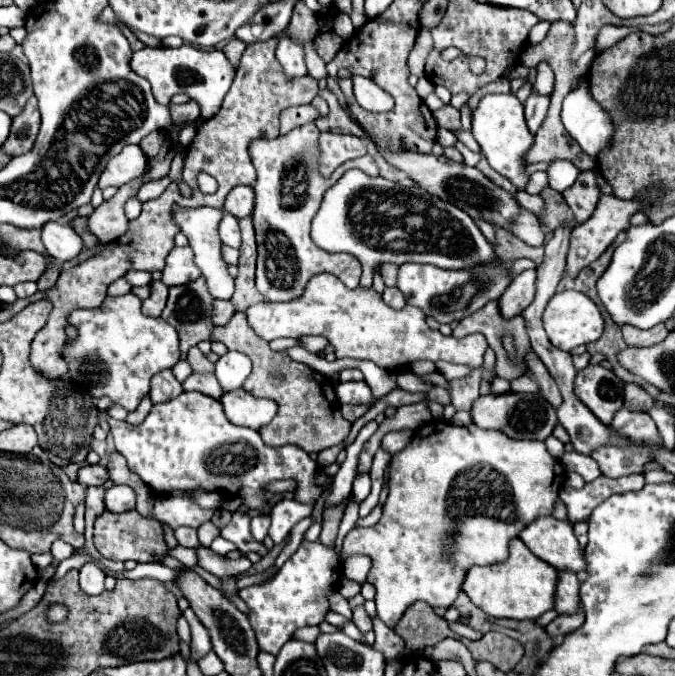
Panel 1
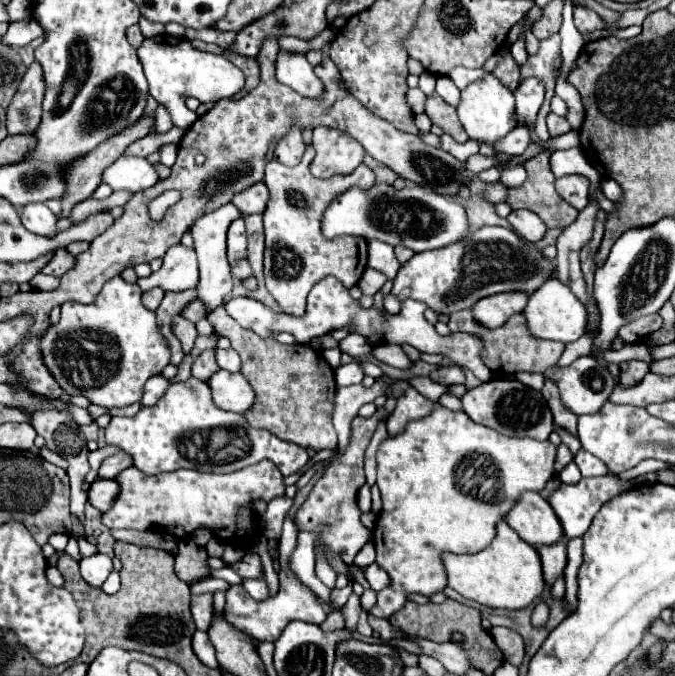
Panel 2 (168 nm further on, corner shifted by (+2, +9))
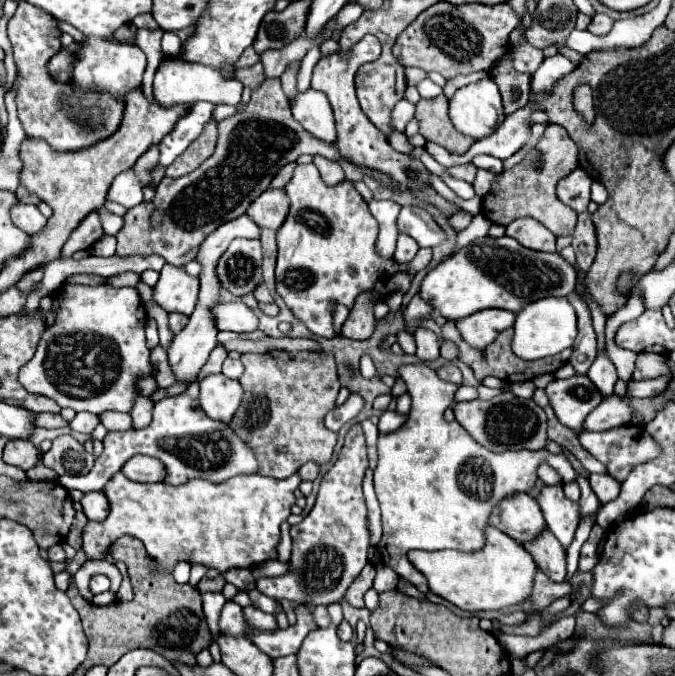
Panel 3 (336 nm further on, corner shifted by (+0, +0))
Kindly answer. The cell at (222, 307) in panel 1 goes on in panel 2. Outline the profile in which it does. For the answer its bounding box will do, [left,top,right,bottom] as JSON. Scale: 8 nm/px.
[183,299,207,323]

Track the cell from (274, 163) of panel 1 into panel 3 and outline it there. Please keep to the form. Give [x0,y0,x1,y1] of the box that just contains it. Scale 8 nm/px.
[277,164,431,336]

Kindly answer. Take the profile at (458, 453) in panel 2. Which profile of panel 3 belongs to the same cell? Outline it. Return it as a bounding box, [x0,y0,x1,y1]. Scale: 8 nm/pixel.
[375,364,577,592]

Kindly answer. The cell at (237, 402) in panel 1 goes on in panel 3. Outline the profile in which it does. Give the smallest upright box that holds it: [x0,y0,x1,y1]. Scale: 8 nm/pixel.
[199,374,241,422]

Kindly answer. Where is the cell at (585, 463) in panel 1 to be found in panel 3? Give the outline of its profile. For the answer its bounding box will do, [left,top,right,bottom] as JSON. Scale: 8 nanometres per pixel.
[589,474,621,504]

